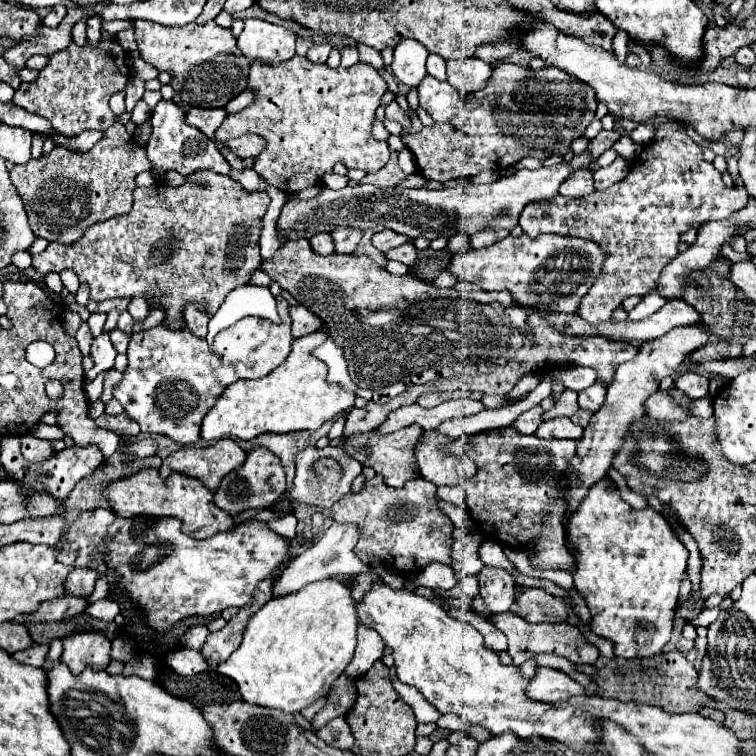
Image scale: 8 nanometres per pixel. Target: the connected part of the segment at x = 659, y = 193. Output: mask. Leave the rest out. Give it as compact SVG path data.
M663 123L657 129L657 139L645 147L641 153L641 163L635 163L625 179L611 185L603 191L593 191L587 197L567 199L567 197L553 197L545 203L531 203L519 215L519 225L529 237L537 237L539 233L557 233L557 235L573 235L583 239L597 241L607 251L607 261L603 265L601 275L587 291L581 301L579 315L589 323L601 323L611 317L611 313L623 303L629 295L649 295L655 291L655 281L659 281L659 273L663 265L677 257L679 235L687 229L699 229L703 223L713 219L731 217L747 205L747 191L745 187L729 187L723 183L723 175L707 163L701 155L701 147L677 125L677 123Z

